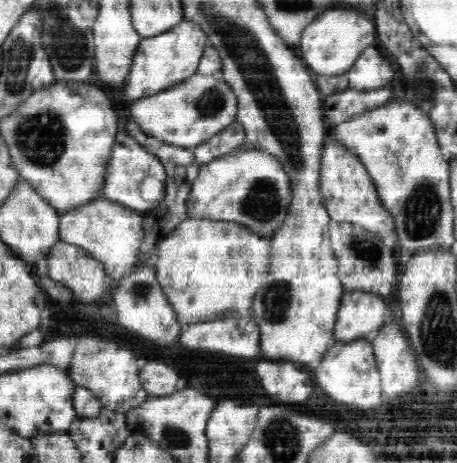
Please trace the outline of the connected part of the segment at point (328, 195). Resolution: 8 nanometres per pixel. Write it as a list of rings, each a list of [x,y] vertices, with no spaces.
[[[331,134],[326,138],[321,154],[321,197],[330,220],[351,222],[364,227],[380,237],[391,236],[395,232],[394,219],[389,209],[381,203],[376,184],[356,153],[350,152],[344,144],[335,140]]]

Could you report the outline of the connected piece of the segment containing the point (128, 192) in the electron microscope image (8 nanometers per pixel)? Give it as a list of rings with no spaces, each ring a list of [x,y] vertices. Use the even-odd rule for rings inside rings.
[[[122,129],[115,136],[110,156],[105,183],[101,188],[101,198],[118,202],[122,206],[138,212],[158,207],[165,198],[165,165]]]

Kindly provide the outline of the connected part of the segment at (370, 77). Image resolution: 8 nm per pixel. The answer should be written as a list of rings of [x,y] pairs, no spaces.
[[[378,44],[370,45],[360,58],[354,62],[347,72],[349,88],[357,89],[358,92],[368,92],[374,88],[384,88],[390,80],[394,79],[392,60],[382,56],[382,50]]]

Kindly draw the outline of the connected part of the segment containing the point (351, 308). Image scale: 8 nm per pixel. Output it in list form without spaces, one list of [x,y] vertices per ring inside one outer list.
[[[346,292],[338,310],[334,341],[350,343],[371,337],[382,328],[386,308],[380,295]]]

